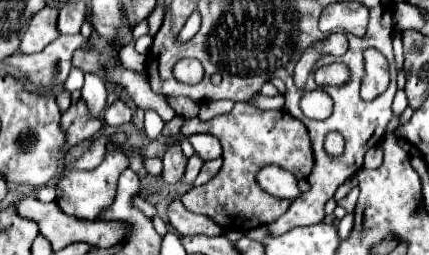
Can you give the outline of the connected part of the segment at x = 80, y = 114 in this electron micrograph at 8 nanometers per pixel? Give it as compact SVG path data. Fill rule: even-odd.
M80 98L67 113L61 117L61 129L69 135L69 147L91 139L101 129L102 123L98 117L89 117L85 109L85 101Z

